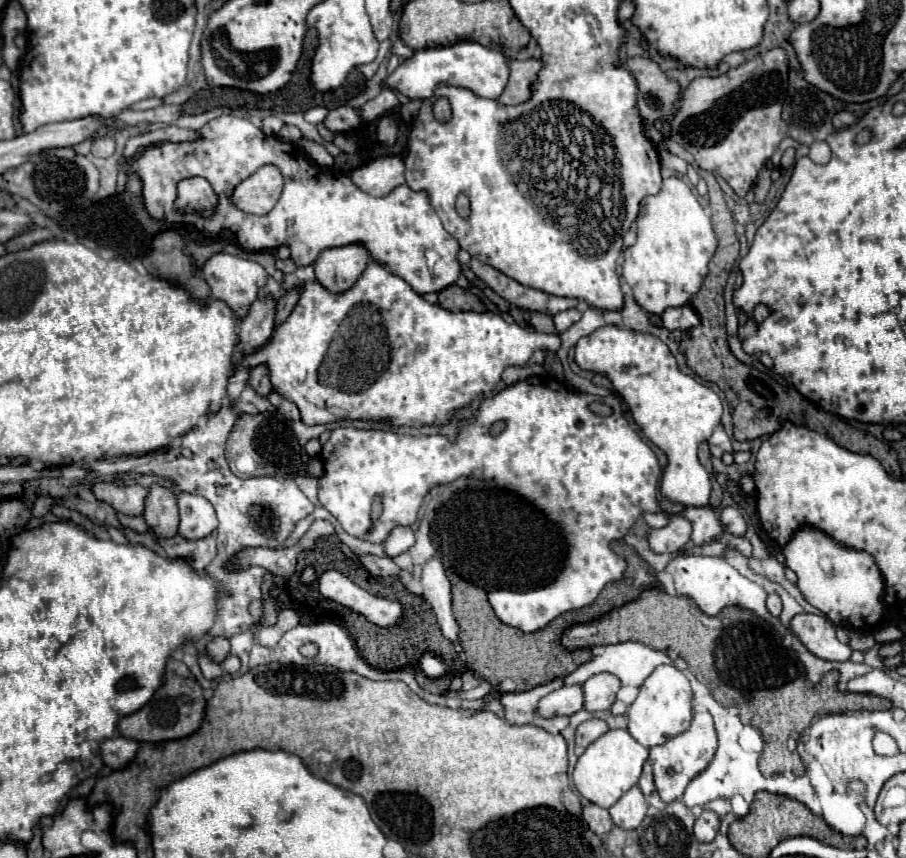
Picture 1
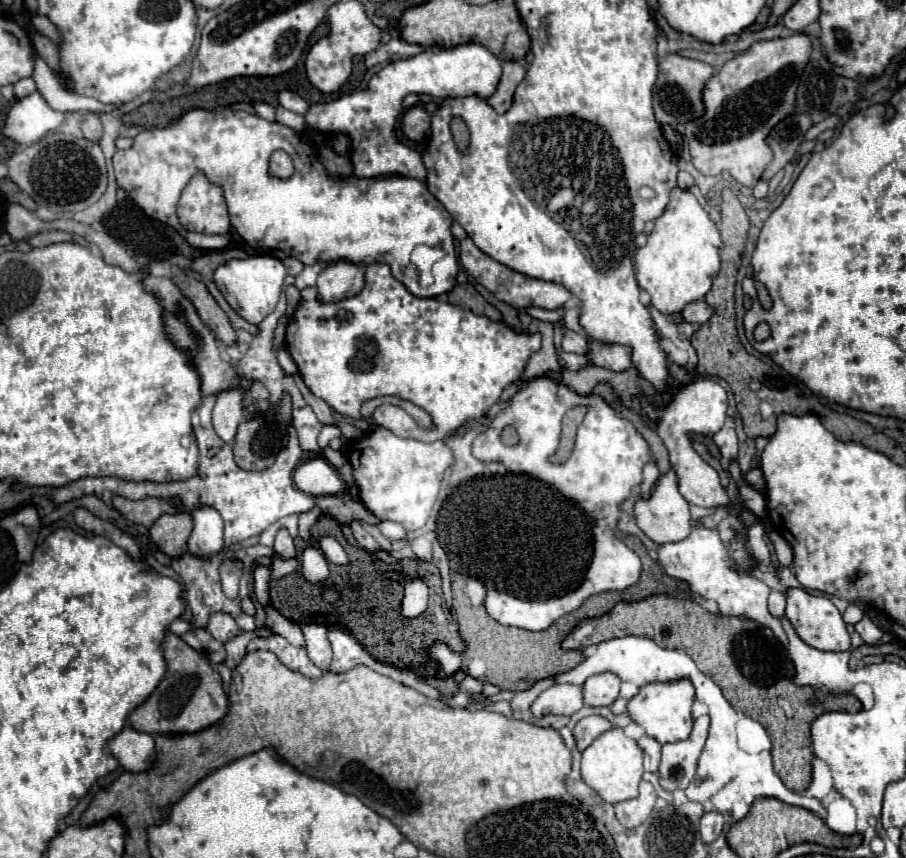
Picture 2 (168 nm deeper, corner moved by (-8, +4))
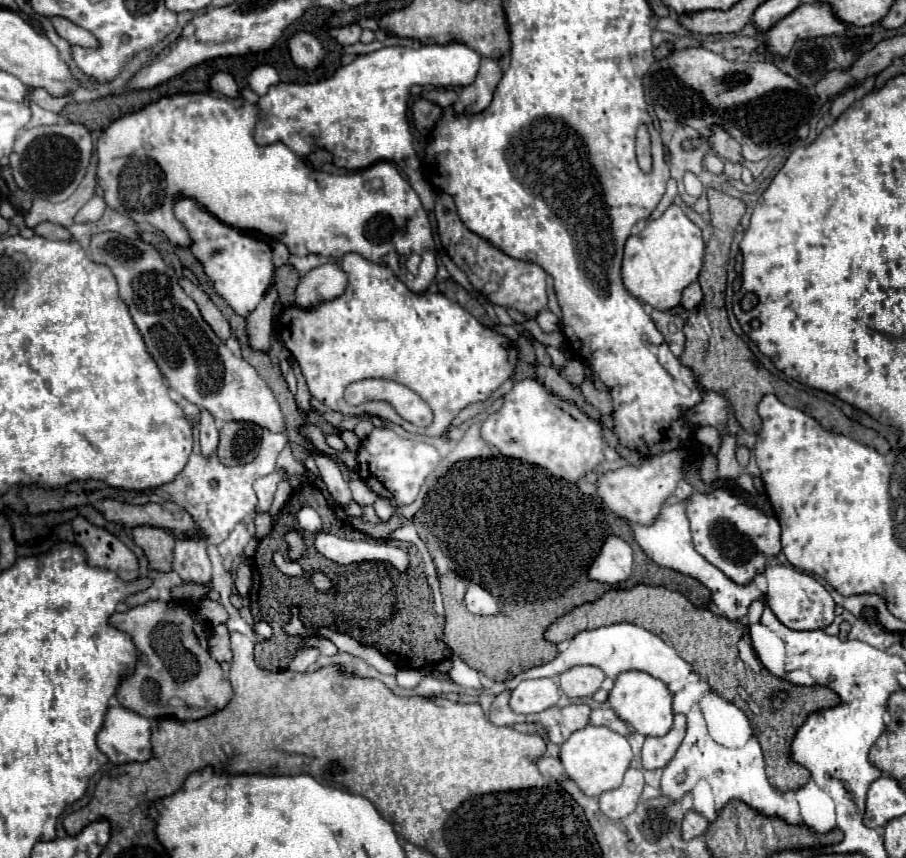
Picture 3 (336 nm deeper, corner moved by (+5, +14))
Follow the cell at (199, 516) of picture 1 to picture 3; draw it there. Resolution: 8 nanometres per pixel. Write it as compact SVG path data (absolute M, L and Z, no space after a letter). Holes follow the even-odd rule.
M177 540L173 570L183 582L195 582L209 586L211 584L211 562L207 558L205 540Z

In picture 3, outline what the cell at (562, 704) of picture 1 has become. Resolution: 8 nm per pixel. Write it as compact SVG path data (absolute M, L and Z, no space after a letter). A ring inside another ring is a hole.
M539 678L539 680L523 680L515 690L511 690L509 706L517 714L543 712L557 704L559 686L555 678Z

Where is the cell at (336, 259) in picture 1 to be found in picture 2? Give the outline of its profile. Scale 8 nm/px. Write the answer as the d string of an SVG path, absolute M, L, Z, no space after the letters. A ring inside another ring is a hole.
M348 260L328 264L318 276L318 298L324 302L338 302L356 296L364 286L364 266Z

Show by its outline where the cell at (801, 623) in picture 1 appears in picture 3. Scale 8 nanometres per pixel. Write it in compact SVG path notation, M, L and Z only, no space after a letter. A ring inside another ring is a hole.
M767 566L765 578L769 582L769 592L767 592L767 602L773 614L791 630L823 630L827 628L835 614L835 602L831 594L825 590L825 586L815 580L811 574L789 568L789 566Z

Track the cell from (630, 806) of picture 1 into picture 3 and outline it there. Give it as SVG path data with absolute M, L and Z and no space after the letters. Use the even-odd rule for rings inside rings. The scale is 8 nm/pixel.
M629 768L625 772L623 784L619 788L609 790L609 792L603 792L599 796L601 812L607 818L611 818L611 820L619 820L619 818L629 816L635 810L637 802L639 802L639 796L641 796L643 786L645 786L645 782L643 782L641 770Z

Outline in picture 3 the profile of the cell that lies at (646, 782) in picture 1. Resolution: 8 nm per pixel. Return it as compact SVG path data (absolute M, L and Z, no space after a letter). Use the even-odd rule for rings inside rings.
M595 708L595 710L591 710L589 724L593 724L593 726L607 726L609 730L615 730L621 736L629 736L627 724L611 708Z

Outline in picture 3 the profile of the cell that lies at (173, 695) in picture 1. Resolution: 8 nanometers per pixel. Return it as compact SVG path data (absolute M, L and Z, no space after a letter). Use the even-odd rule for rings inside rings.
M151 600L143 606L111 614L109 626L129 634L137 648L135 670L131 676L123 678L117 688L117 700L121 706L145 718L175 716L179 720L199 720L223 710L231 700L231 684L225 678L221 664L209 654L205 622L201 622L189 606L173 600ZM179 698L183 700L183 706L171 704Z

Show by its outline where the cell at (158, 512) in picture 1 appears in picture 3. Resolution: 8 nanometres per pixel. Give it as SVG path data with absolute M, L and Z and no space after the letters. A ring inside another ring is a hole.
M151 526L133 528L133 542L143 548L151 570L159 570L159 572L171 570L175 538L167 530L151 528Z

